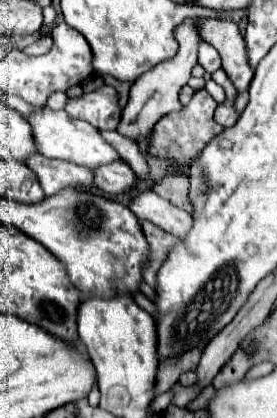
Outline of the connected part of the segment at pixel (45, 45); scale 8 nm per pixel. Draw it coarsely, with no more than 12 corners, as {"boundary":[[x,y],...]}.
{"boundary":[[43,35],[39,41],[27,45],[23,53],[43,55],[51,49],[53,39]]}

